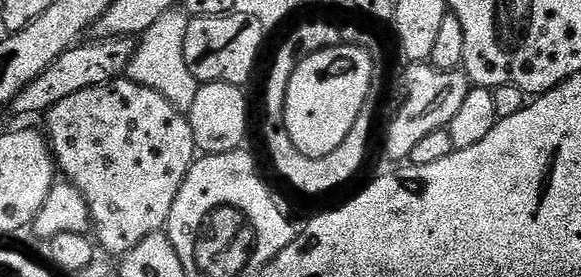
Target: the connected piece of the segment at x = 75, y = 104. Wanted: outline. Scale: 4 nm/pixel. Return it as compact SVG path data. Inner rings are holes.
M121 78L97 88L78 90L78 94L70 94L70 98L62 98L62 102L58 102L58 106L54 106L46 113L46 120L48 120L46 139L52 149L57 169L62 173L63 179L77 188L82 194L82 198L86 198L86 206L92 215L91 231L96 232L95 243L103 251L105 248L109 252L105 252L109 257L123 258L127 252L134 250L134 246L138 246L138 242L142 242L142 238L161 231L167 225L170 218L170 206L174 206L174 198L178 198L178 190L182 190L182 182L190 170L192 161L198 156L194 134L190 130L190 122L185 113L177 110L170 102L166 102L166 98L162 98L162 94L158 94L158 90L150 90L150 86L142 86L135 84L133 80Z

